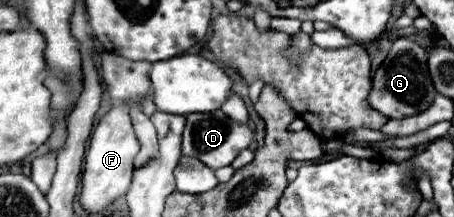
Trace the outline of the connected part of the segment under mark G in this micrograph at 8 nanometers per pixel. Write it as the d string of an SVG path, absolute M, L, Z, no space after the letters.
M399 37L393 41L389 55L379 65L377 73L373 73L373 87L369 91L369 105L377 109L387 119L405 119L409 115L417 115L429 109L437 91L427 71L427 51L419 47L409 37Z

